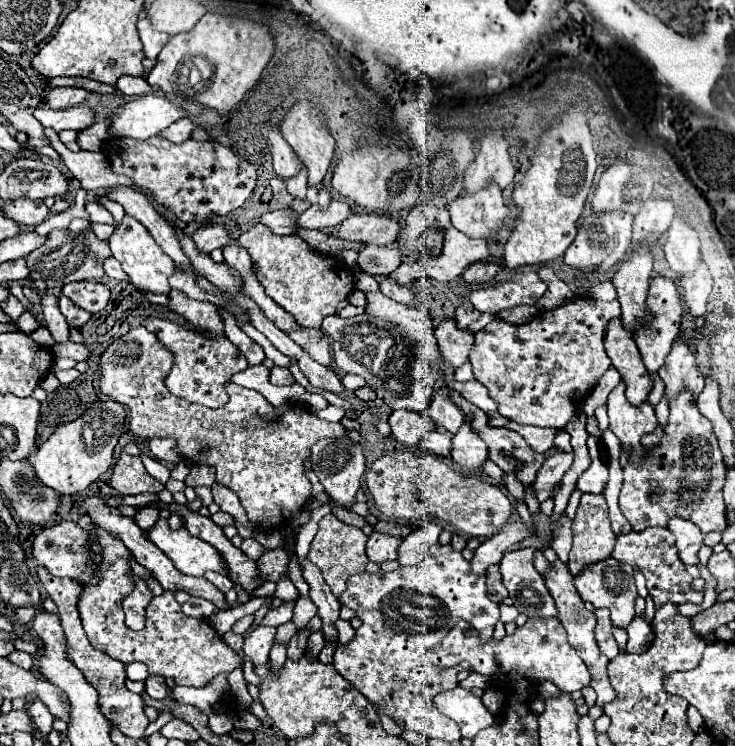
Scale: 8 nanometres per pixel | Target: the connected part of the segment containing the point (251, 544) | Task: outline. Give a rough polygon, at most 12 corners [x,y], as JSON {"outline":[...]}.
{"outline":[[245,539],[241,549],[257,561],[265,551],[255,539]]}

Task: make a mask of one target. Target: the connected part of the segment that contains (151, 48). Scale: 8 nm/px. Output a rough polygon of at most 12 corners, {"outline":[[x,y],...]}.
{"outline":[[147,17],[139,19],[137,29],[147,61],[155,61],[169,41],[167,33],[153,29]]}

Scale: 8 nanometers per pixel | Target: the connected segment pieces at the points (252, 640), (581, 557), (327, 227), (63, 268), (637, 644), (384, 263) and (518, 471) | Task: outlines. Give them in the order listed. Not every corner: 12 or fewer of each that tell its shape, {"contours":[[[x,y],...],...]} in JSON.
{"contours":[[[257,627],[245,635],[243,651],[253,665],[269,661],[275,627]],[[581,495],[573,519],[569,571],[611,555],[611,531],[603,495]],[[333,197],[327,209],[311,205],[299,215],[303,229],[333,231],[349,205]],[[55,229],[27,255],[31,281],[105,277],[107,241]],[[645,613],[627,627],[627,653],[643,653],[653,641]],[[367,245],[359,253],[363,273],[393,273],[401,251]],[[459,393],[451,397],[489,447],[489,459],[523,485],[535,481],[545,455],[515,431],[489,427],[487,415]]]}

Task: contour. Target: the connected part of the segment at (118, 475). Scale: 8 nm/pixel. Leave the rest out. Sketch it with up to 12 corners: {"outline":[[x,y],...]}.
{"outline":[[121,453],[109,483],[119,495],[161,493],[139,457]]}

